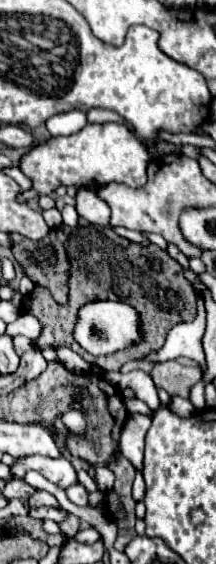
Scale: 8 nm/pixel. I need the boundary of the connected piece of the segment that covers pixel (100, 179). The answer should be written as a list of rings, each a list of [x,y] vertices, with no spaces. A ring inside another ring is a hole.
[[[115,122],[87,124],[77,134],[71,134],[71,136],[51,136],[49,140],[43,140],[43,142],[35,144],[33,148],[29,148],[27,154],[21,156],[19,168],[31,180],[33,186],[29,190],[21,190],[17,194],[17,200],[19,202],[29,202],[29,200],[33,200],[37,196],[53,194],[61,184],[63,186],[75,186],[77,188],[77,212],[79,212],[79,216],[85,218],[91,224],[109,226],[111,210],[109,210],[107,202],[101,200],[101,196],[97,194],[99,188],[109,184],[109,182],[121,182],[121,184],[127,184],[129,188],[141,188],[145,184],[145,180],[147,180],[147,164],[149,164],[149,160],[151,160],[151,156],[145,150],[145,146],[123,124],[115,124]]]

